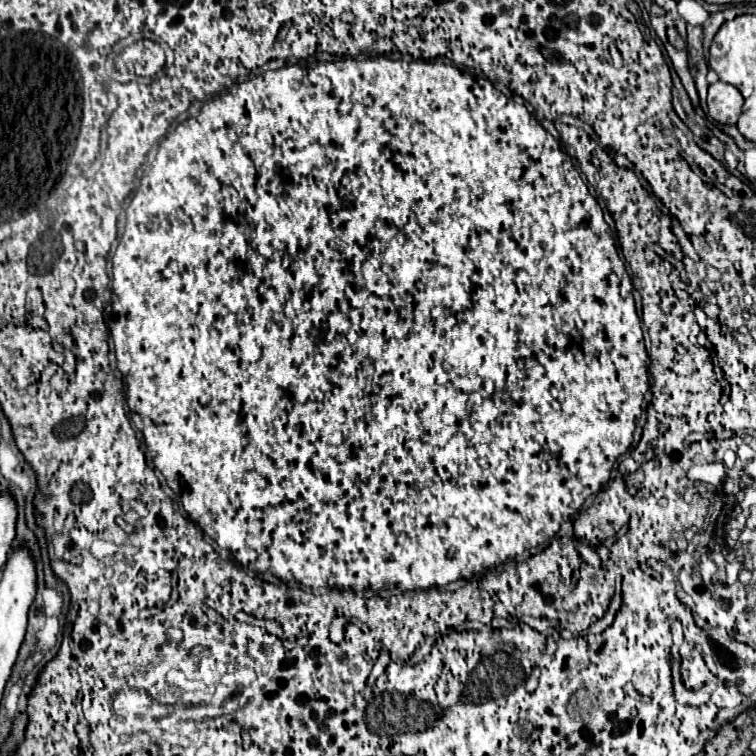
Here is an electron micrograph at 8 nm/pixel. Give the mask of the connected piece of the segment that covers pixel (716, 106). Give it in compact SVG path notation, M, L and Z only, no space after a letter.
M714 82L708 88L708 114L720 124L734 126L740 116L742 102L742 94L732 84Z

